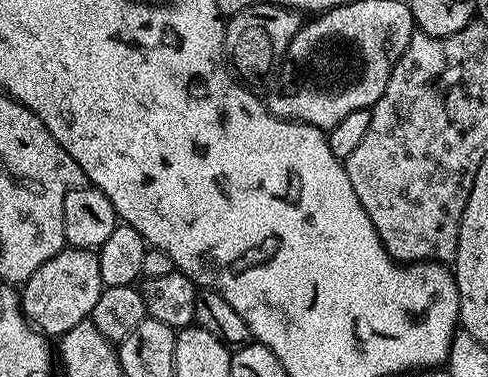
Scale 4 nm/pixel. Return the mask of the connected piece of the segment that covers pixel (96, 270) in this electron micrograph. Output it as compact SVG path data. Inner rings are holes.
M75 248L59 250L53 258L46 260L46 264L42 264L42 268L38 268L22 286L24 316L29 323L45 336L59 336L89 321L94 304L98 304L98 296L102 296L105 288L99 260L96 250Z

